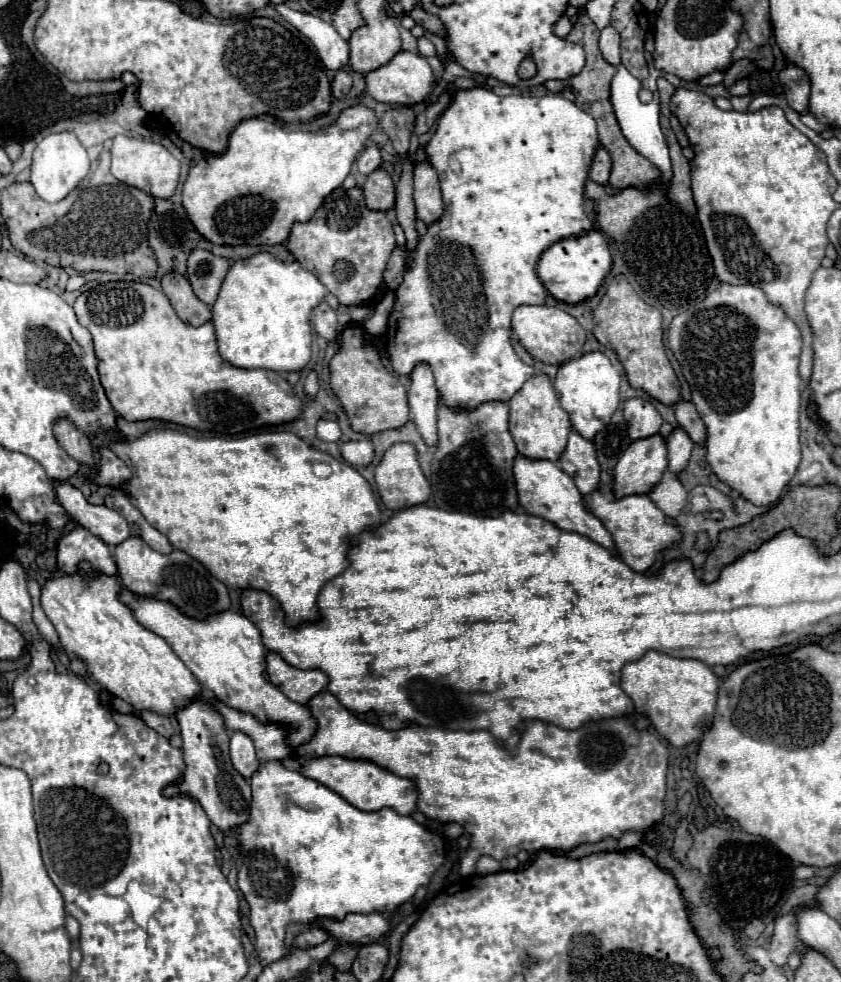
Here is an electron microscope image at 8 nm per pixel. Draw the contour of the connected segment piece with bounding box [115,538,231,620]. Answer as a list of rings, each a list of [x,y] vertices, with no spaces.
[[[127,538],[115,548],[115,562],[119,570],[119,580],[127,590],[131,590],[137,596],[149,596],[155,600],[167,600],[179,608],[185,616],[191,616],[195,620],[205,620],[209,616],[215,616],[219,612],[225,612],[231,608],[231,600],[227,594],[227,586],[213,578],[209,570],[191,558],[189,554],[181,550],[173,550],[171,554],[163,556],[155,550],[151,550],[143,540],[139,538]]]

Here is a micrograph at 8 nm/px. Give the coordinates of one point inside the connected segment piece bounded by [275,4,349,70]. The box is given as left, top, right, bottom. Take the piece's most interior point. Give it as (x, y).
(334, 52)

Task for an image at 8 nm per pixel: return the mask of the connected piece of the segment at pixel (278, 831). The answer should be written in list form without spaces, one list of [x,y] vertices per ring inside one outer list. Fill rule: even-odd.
[[[279,760],[261,764],[261,768],[251,776],[251,792],[249,820],[239,826],[237,836],[237,886],[251,908],[249,920],[257,934],[255,950],[259,952],[261,966],[269,966],[287,956],[287,924],[311,924],[311,928],[305,928],[293,938],[295,948],[307,950],[319,946],[329,938],[329,934],[317,924],[317,918],[343,920],[351,912],[369,914],[377,910],[389,914],[409,902],[419,886],[427,886],[433,872],[443,864],[443,838],[425,830],[425,826],[415,822],[411,816],[399,816],[391,808],[381,808],[377,812],[357,810],[337,792],[303,776],[301,772],[287,770]]]

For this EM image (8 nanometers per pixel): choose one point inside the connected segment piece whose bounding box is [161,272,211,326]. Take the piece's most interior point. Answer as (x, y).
(189, 308)

